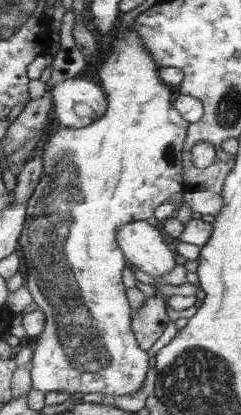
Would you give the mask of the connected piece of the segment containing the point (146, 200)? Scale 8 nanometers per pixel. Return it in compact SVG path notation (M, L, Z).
M135 20L129 30L120 30L116 36L116 41L112 46L111 54L104 60L104 63L98 70L100 85L105 89L108 107L104 117L92 122L84 127L63 127L55 125L53 134L44 142L42 152L44 162L44 173L41 182L37 185L33 196L26 204L28 206L28 222L23 230L19 243L26 264L27 288L33 294L34 302L47 315L46 327L43 333L35 339L36 346L29 368L31 370L31 381L33 389L41 390L43 393L51 390L61 393L77 394L82 392L102 392L109 398L114 396L123 396L123 394L133 394L137 392L151 366L151 357L149 353L143 350L138 343L136 334L132 329L132 315L135 313L131 302L128 300L127 286L123 286L123 270L130 265L125 258L125 253L121 251L121 246L117 243L117 234L121 226L131 224L131 222L146 221L156 216L156 210L164 205L171 196L183 194L186 192L186 182L184 179L184 147L187 143L188 133L190 131L190 122L177 110L173 102L173 89L160 77L160 67L156 58L149 53L149 47L142 41L137 30L133 30Z

